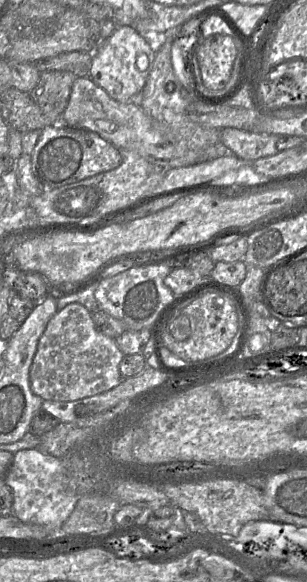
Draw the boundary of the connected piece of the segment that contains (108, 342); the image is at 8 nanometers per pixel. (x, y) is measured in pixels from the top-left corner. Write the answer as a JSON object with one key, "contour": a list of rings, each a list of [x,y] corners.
{"contour":[[[71,303],[49,320],[34,355],[29,381],[32,392],[43,400],[75,401],[107,392],[123,377],[119,366],[124,354],[115,339],[99,332],[92,314],[81,304]]]}

